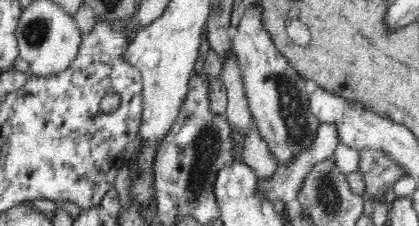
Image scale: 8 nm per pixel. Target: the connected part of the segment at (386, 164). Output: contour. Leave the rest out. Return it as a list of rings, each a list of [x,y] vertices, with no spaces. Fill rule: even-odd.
[[[359,150],[359,171],[365,181],[365,197],[383,200],[389,188],[402,176],[402,168],[380,150]]]

